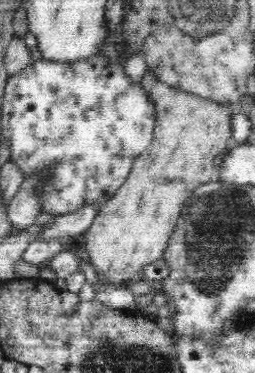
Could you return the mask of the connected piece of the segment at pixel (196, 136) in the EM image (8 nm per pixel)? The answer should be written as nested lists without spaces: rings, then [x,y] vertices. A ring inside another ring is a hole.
[[[150,68],[140,83],[156,109],[154,140],[150,148],[136,158],[118,194],[100,206],[90,228],[81,237],[83,255],[92,258],[92,266],[102,287],[122,287],[146,265],[161,258],[180,218],[182,206],[188,202],[194,188],[210,182],[214,174],[217,178],[220,154],[232,139],[230,118],[237,110],[235,106],[200,98],[158,81]],[[140,200],[146,200],[150,210],[146,204],[140,204]]]

